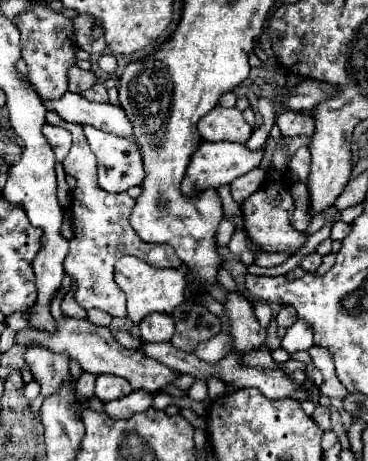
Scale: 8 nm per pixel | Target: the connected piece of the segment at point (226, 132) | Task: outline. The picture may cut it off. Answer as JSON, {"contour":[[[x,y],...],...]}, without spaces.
{"contour":[[[214,107],[198,121],[198,131],[204,141],[238,141],[246,143],[252,135],[252,127],[246,123],[240,109]]]}

